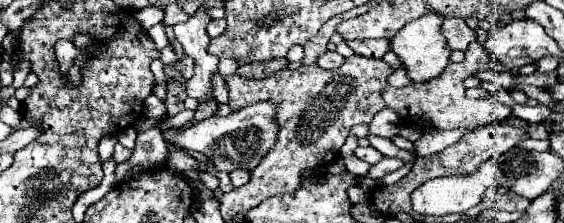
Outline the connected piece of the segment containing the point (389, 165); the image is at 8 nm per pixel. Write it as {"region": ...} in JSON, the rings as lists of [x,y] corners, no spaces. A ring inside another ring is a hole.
{"region":[[[384,157],[380,163],[376,163],[374,167],[370,167],[368,173],[370,173],[372,179],[380,179],[380,177],[384,177],[384,175],[400,169],[402,165],[404,165],[404,161],[398,159],[398,157]]]}

